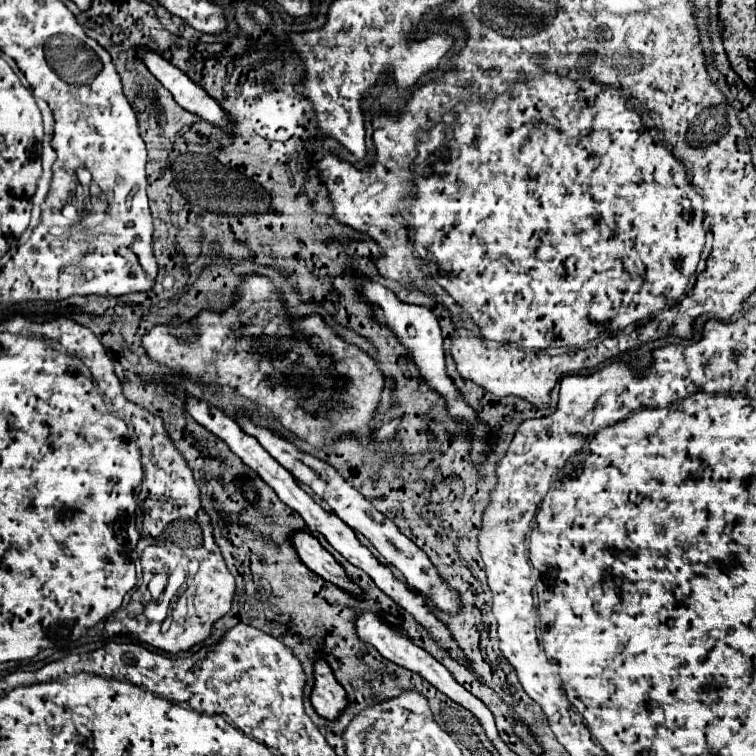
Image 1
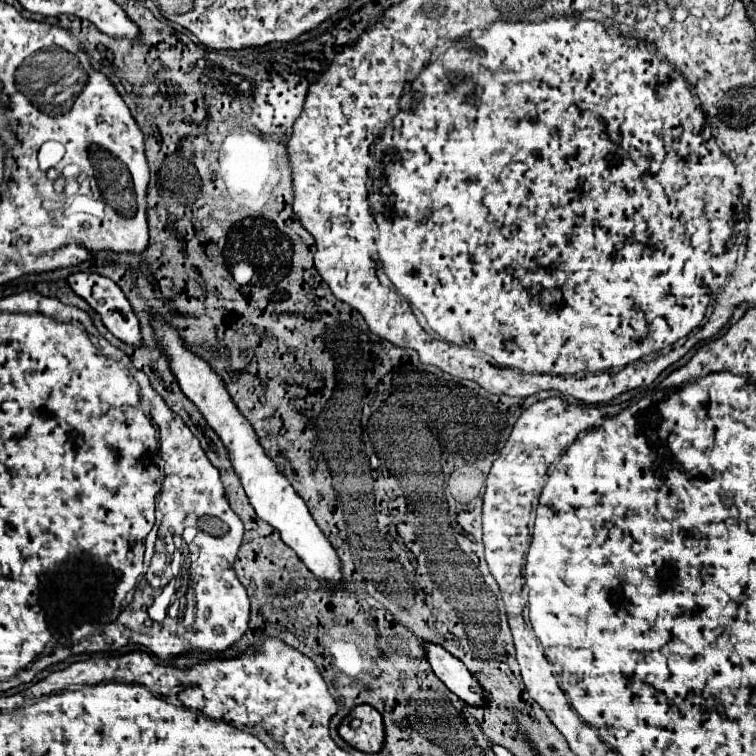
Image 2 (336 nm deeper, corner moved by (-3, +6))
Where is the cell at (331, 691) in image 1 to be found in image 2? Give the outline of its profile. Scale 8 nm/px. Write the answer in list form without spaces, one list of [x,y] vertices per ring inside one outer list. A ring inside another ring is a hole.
[[[368,704],[356,706],[340,724],[338,734],[346,744],[366,754],[376,754],[384,746],[382,716]]]

